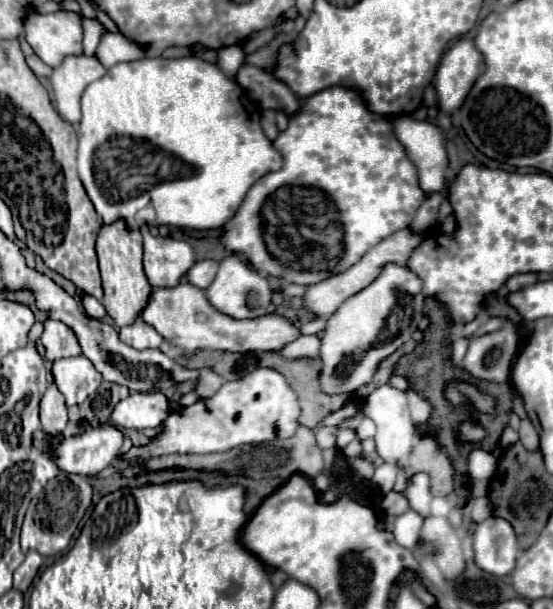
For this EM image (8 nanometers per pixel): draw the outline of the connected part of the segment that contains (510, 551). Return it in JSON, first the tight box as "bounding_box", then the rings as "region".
{"bounding_box":[473,517,517,577],"region":[[[497,517],[481,521],[473,535],[475,565],[485,573],[503,577],[515,569],[517,537],[511,523]]]}

